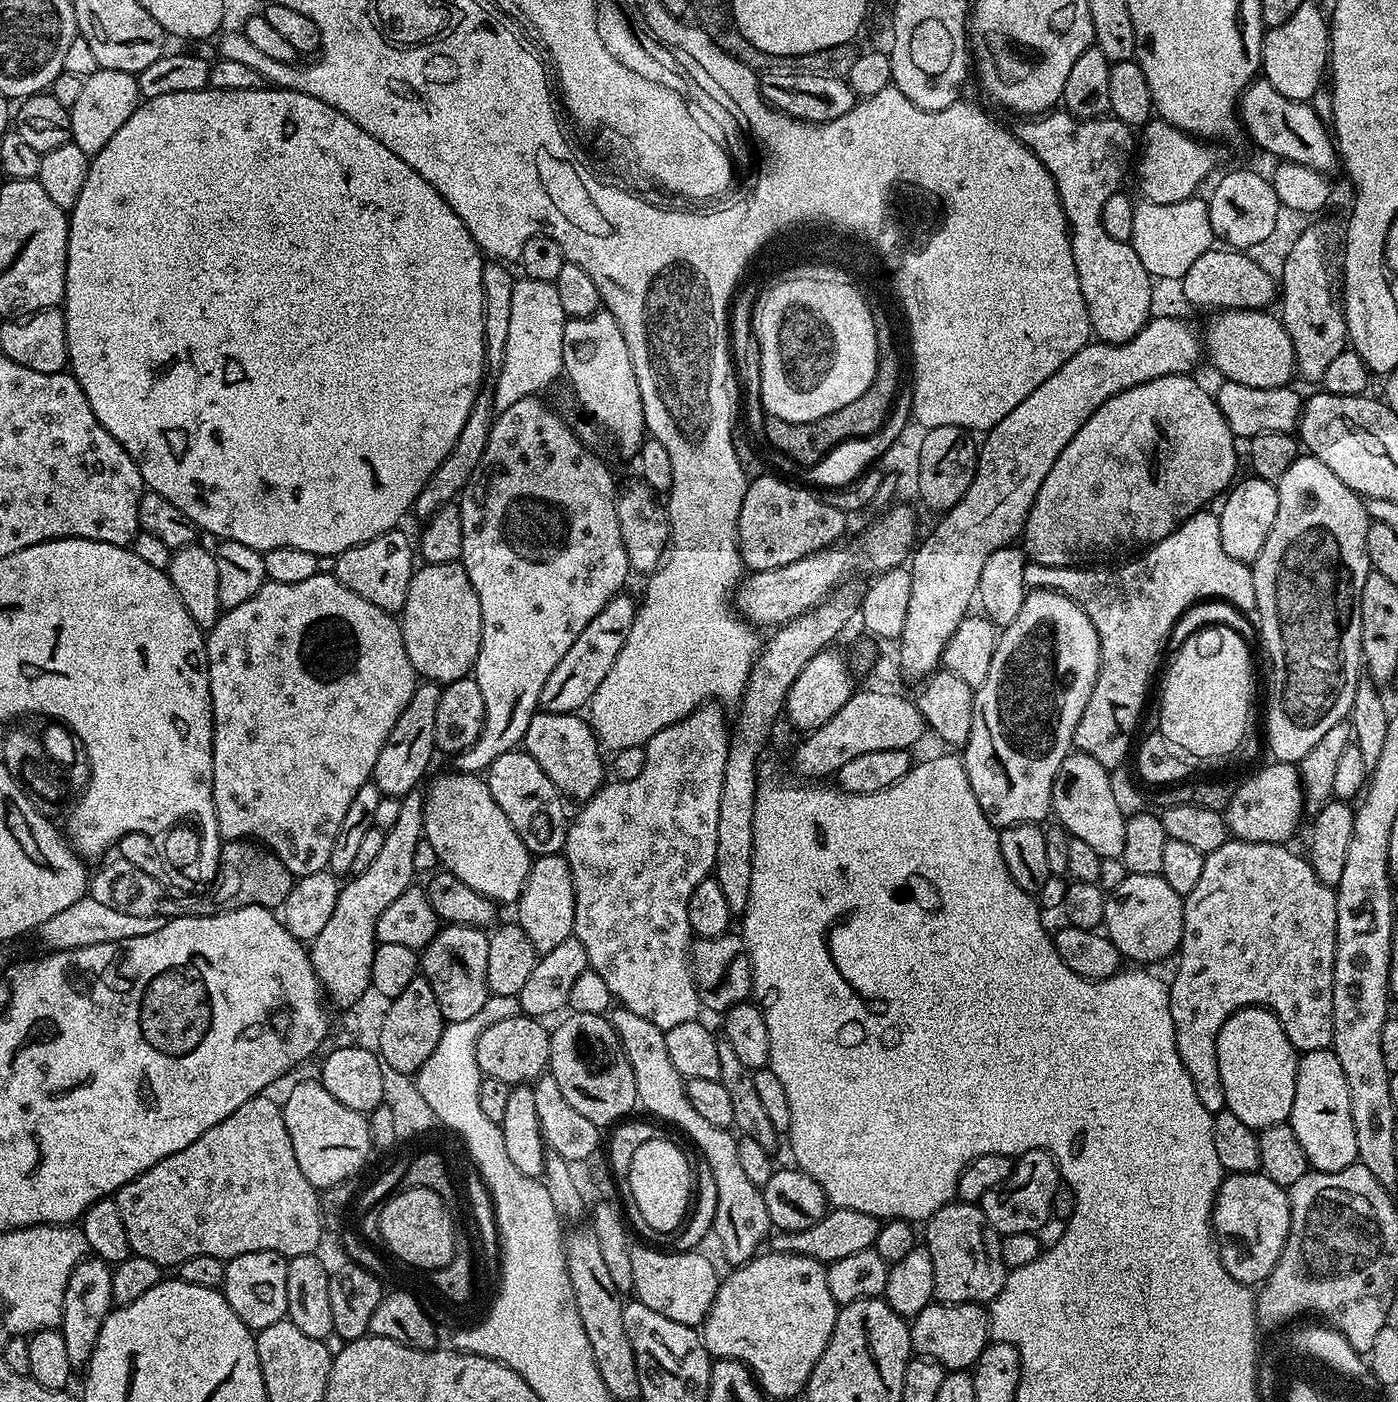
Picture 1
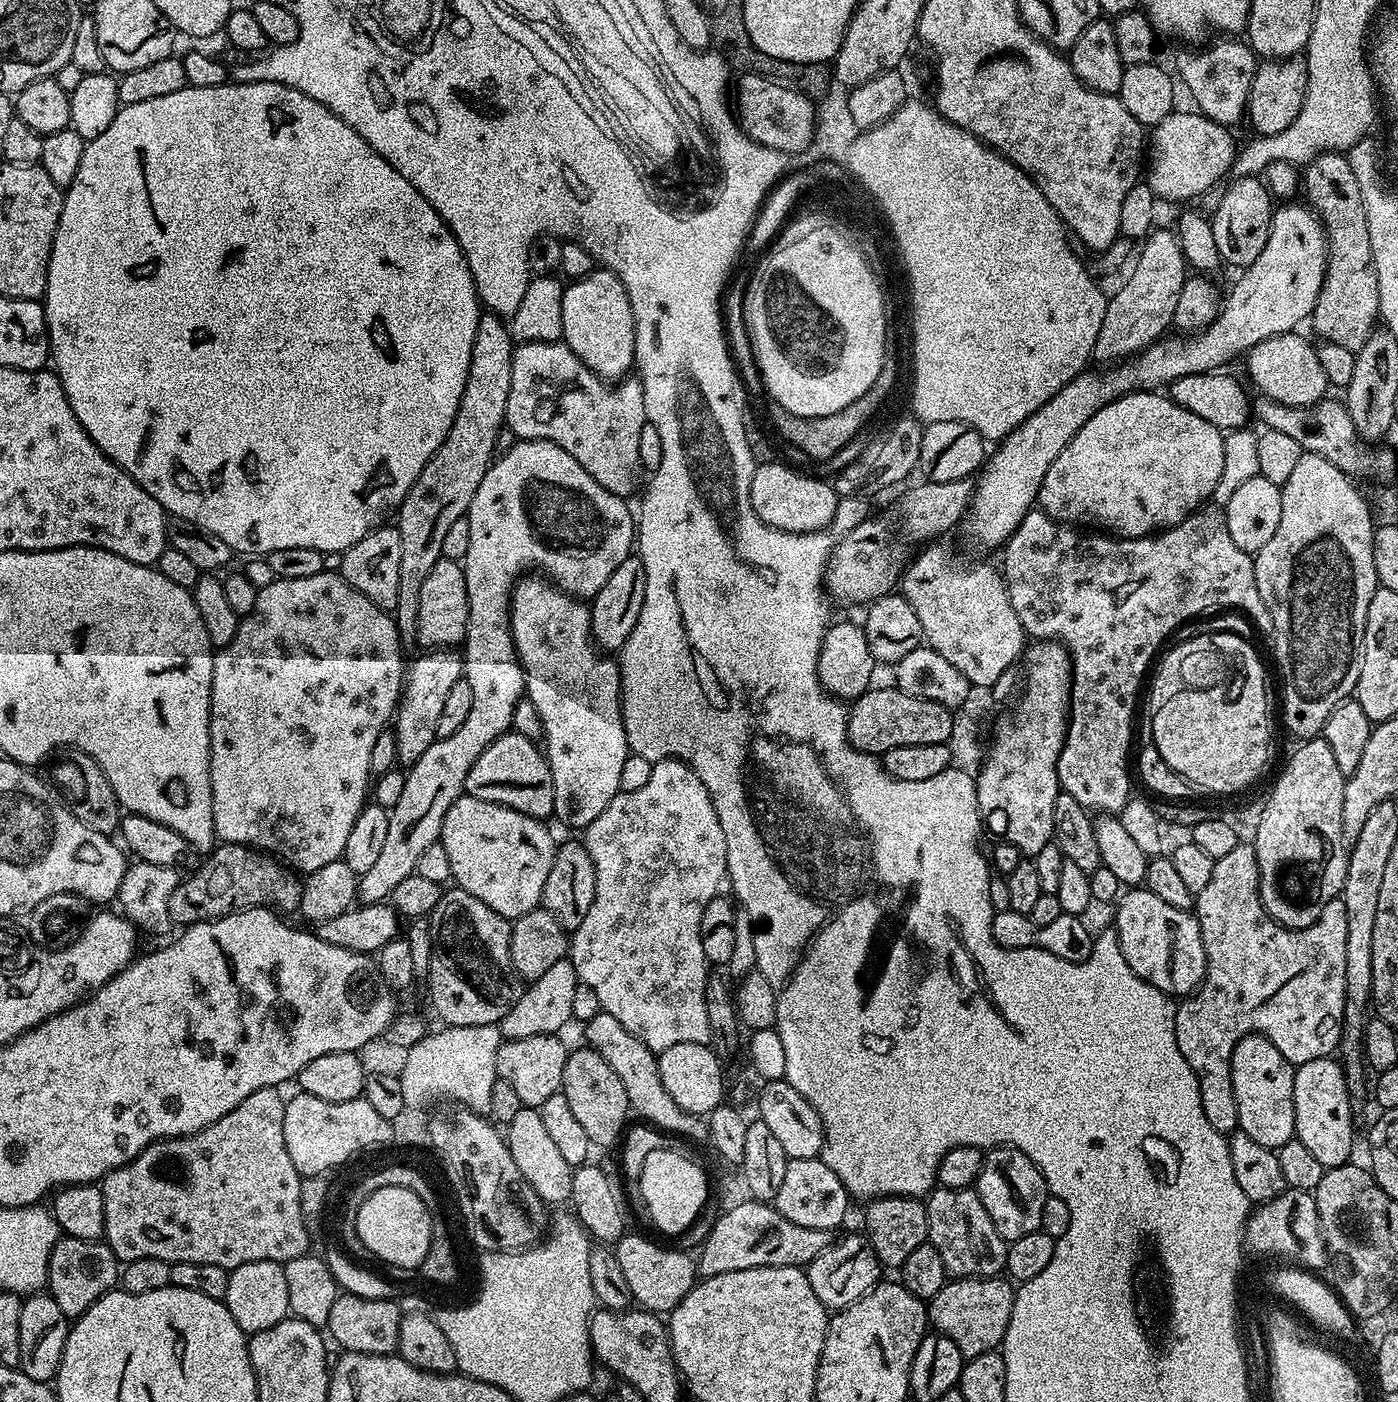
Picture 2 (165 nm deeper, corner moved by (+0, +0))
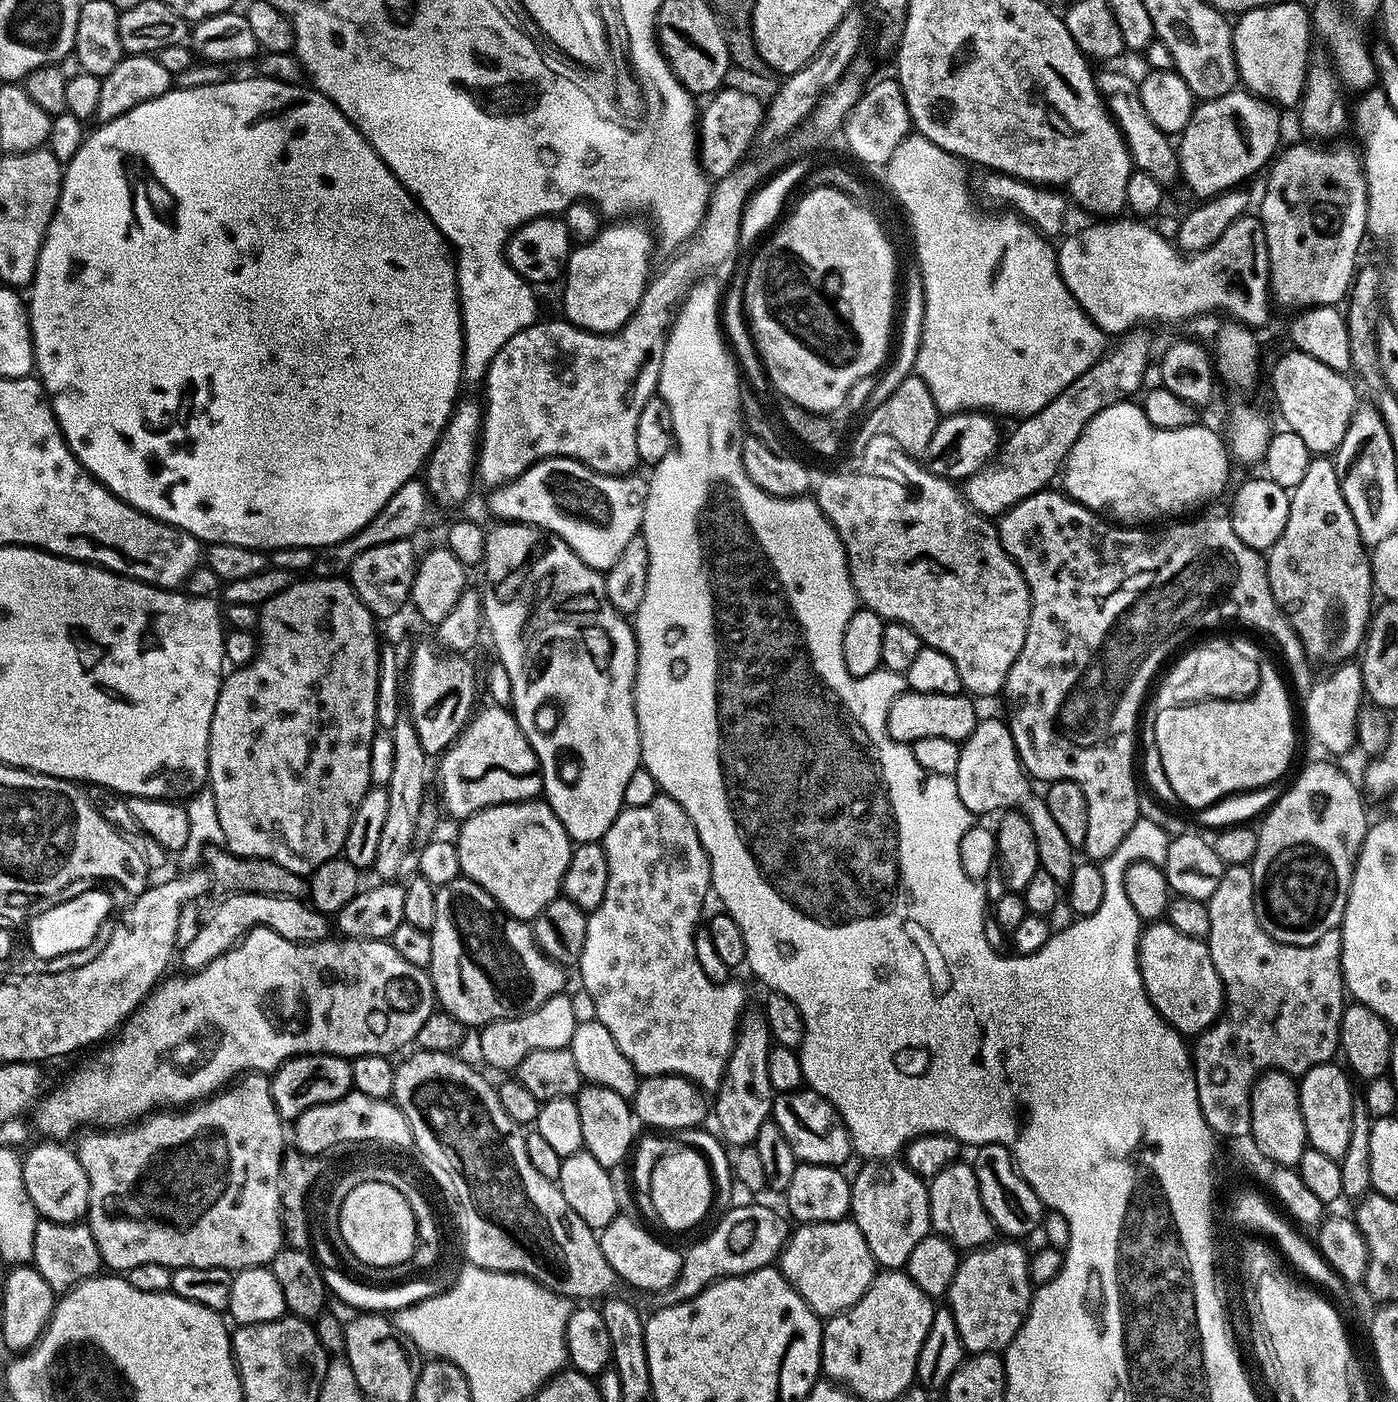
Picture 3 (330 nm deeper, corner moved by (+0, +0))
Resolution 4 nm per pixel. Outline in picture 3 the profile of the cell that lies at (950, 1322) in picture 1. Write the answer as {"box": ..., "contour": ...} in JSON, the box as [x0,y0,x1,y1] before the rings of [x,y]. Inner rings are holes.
{"box":[946,1238,1034,1353],"contour":[[[1000,1238],[961,1259],[954,1282],[948,1287],[946,1306],[954,1314],[965,1353],[1003,1353],[1028,1317],[1034,1285],[1028,1269],[1029,1249],[1020,1244],[1012,1238]]]}

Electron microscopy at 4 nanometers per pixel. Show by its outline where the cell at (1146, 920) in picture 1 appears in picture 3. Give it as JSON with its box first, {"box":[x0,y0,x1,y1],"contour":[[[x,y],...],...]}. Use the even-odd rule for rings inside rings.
{"box":[1136,918,1224,1036],"contour":[[[1161,918],[1141,931],[1136,961],[1140,963],[1142,982],[1150,1002],[1160,1017],[1181,1036],[1199,1036],[1224,1011],[1222,978],[1218,978],[1218,970],[1214,970],[1214,962],[1204,940],[1190,938],[1190,934],[1174,930],[1167,919]]]}

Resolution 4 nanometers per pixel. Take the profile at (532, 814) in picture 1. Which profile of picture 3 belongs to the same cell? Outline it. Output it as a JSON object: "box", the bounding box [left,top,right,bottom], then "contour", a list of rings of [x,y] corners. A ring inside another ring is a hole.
{"box":[434,706,544,822],"contour":[[[487,706],[469,720],[468,725],[460,732],[460,736],[439,757],[440,769],[435,769],[434,784],[440,787],[439,803],[453,816],[456,822],[473,816],[478,810],[489,808],[495,804],[517,804],[519,800],[531,800],[541,795],[544,780],[540,777],[540,763],[526,742],[526,734],[518,726],[516,717],[507,707]]]}

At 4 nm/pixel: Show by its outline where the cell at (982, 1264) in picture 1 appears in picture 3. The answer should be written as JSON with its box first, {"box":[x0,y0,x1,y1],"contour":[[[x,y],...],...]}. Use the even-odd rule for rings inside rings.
{"box":[927,1163,997,1250],"contour":[[[964,1163],[946,1166],[946,1170],[927,1181],[931,1231],[949,1240],[958,1250],[975,1250],[993,1243],[997,1230],[990,1214],[986,1214],[986,1206],[982,1206],[975,1167],[971,1163]]]}

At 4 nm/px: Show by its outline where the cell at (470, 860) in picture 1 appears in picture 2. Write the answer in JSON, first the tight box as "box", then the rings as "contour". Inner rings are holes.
{"box":[438,794,558,921],"contour":[[[462,794],[453,802],[450,810],[446,810],[438,843],[446,846],[455,887],[466,890],[466,894],[474,894],[478,902],[486,902],[490,910],[514,921],[522,914],[541,907],[544,899],[546,877],[550,875],[550,866],[554,866],[554,854],[558,847],[557,841],[552,841],[548,833],[548,826],[513,808]]]}

